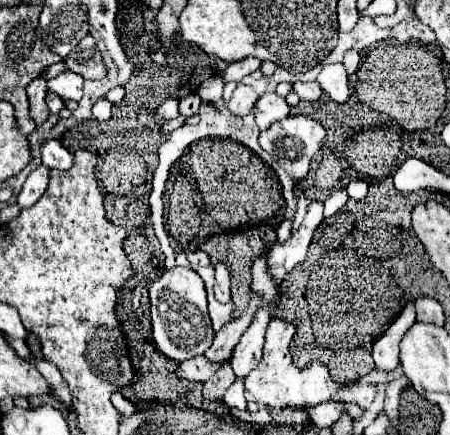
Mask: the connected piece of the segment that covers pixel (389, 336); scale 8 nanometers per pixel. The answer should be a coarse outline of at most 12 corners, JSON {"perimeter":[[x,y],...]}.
{"perimeter":[[409,303],[373,345],[375,367],[391,373],[399,365],[399,341],[415,323]]}

